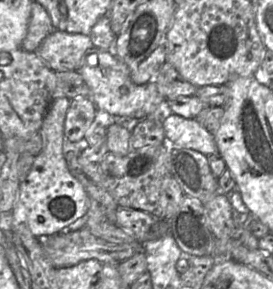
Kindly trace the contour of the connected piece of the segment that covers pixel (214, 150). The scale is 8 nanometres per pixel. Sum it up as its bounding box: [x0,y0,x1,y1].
[162,112,221,156]

